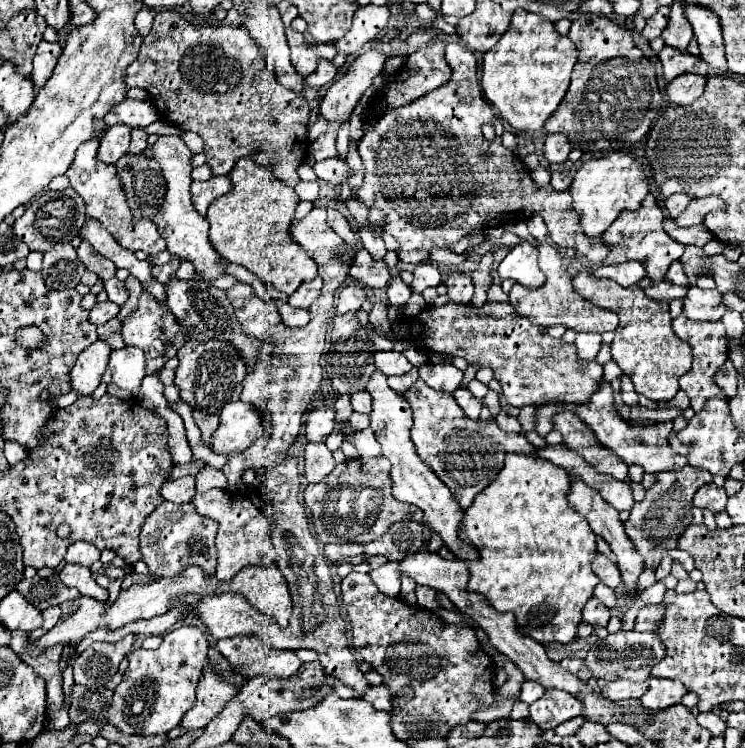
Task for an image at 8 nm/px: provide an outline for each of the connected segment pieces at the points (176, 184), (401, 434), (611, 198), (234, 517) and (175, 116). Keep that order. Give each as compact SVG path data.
M161 135L155 145L151 147L153 151L153 159L161 165L163 175L167 179L167 195L163 201L163 209L157 215L157 231L159 235L167 241L167 249L171 253L177 253L181 259L187 259L195 265L195 269L205 275L207 279L215 279L219 275L223 275L223 269L217 265L217 261L221 259L215 249L209 243L207 231L209 231L209 223L205 217L201 217L193 205L191 205L191 195L189 195L189 185L191 185L191 151L185 147L183 139L177 135Z
M375 371L369 381L367 381L367 393L373 399L373 409L369 413L371 419L371 429L377 435L377 441L383 447L383 457L387 457L391 461L391 479L393 479L393 497L411 505L417 505L423 513L425 513L425 521L427 525L441 535L443 543L455 553L457 559L469 559L469 557L477 557L477 551L473 549L473 545L465 545L459 537L457 537L457 529L463 517L463 509L457 505L455 497L451 495L451 491L445 487L445 483L439 481L439 477L417 457L417 451L413 449L413 441L409 437L411 431L411 407L409 401L405 399L403 393L393 391L387 385L387 377L381 371Z
M613 151L601 159L591 159L583 167L579 167L569 185L569 193L573 197L573 209L579 213L583 233L587 237L601 237L621 211L639 209L641 201L649 193L649 183L643 167L629 153Z
M209 489L205 493L197 493L191 501L195 511L203 517L211 517L219 523L217 529L217 571L215 579L229 581L235 573L239 573L247 565L273 565L277 563L277 555L269 537L269 521L267 517L245 497L227 493L223 489Z
M175 9L159 11L153 19L151 33L143 39L139 57L127 67L125 85L145 89L163 121L201 135L205 141L203 153L213 175L227 175L241 157L249 157L255 163L273 167L275 177L285 185L295 187L301 183L297 169L307 159L309 103L305 97L285 89L277 81L275 73L265 65L261 49L257 49L257 43L249 37L245 27L197 27L187 23Z

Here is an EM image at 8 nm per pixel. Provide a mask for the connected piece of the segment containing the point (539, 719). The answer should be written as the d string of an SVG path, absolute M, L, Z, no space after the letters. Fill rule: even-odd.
M545 691L541 699L529 705L529 719L541 729L553 729L559 723L565 723L573 717L579 717L583 713L583 705L579 699L575 699L569 693L563 691Z

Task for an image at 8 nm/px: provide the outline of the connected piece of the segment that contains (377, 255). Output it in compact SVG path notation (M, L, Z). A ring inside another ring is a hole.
M359 231L359 237L361 237L361 243L363 247L373 255L373 259L383 259L387 249L385 249L385 243L381 237L375 237L371 235L369 231Z

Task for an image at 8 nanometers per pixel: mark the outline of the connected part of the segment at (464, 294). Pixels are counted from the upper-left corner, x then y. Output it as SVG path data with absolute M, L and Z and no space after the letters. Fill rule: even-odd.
M453 273L453 275L447 277L445 285L447 285L449 301L453 301L453 303L463 303L463 305L469 305L469 303L471 303L473 283L471 283L471 277L469 277L469 275Z

